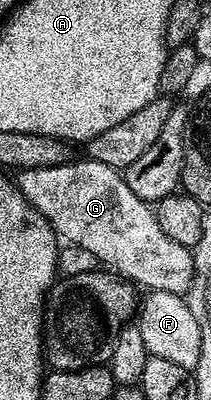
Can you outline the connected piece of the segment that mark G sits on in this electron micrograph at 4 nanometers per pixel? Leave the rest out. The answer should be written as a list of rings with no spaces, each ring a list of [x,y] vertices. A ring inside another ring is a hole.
[[[74,158],[60,166],[21,169],[16,176],[18,189],[65,243],[67,240],[83,248],[111,273],[135,286],[143,284],[150,292],[185,293],[194,277],[193,251],[164,231],[159,213],[128,190],[128,182],[119,169],[81,159]]]

